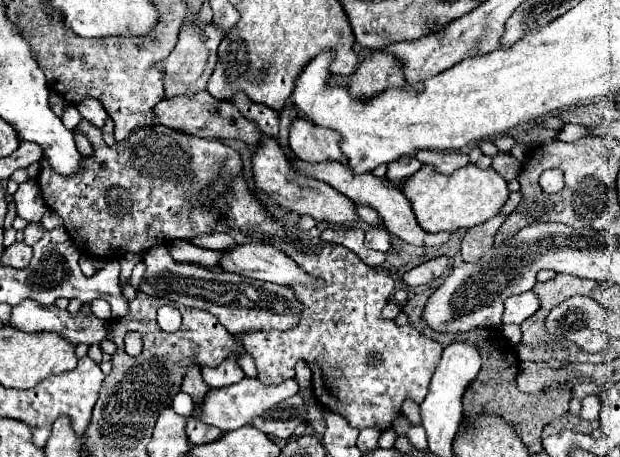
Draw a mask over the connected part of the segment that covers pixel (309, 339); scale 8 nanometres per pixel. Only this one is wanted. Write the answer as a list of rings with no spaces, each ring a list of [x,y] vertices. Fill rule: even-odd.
[[[275,237],[275,245],[287,251],[287,255],[295,259],[301,269],[305,269],[313,277],[321,277],[325,281],[325,287],[323,289],[303,289],[301,285],[293,287],[297,297],[305,305],[303,325],[289,331],[269,329],[269,331],[241,333],[243,347],[253,357],[257,367],[255,379],[267,387],[279,385],[285,379],[295,377],[295,363],[299,359],[304,360],[312,373],[313,395],[325,409],[331,409],[333,413],[343,413],[343,417],[347,417],[347,421],[351,421],[351,425],[355,425],[357,429],[363,429],[363,427],[389,429],[393,419],[399,415],[401,403],[405,399],[413,399],[415,403],[425,399],[435,367],[441,361],[443,347],[431,337],[425,337],[423,333],[415,331],[411,325],[399,327],[393,321],[383,321],[379,317],[389,295],[393,293],[395,281],[391,279],[389,273],[367,267],[353,251],[345,249],[343,245],[335,245],[335,247],[321,245],[319,249],[313,249],[313,247],[307,247],[305,243],[287,243],[283,241],[283,237]],[[371,353],[377,353],[381,357],[377,365],[367,363],[367,357]]]

